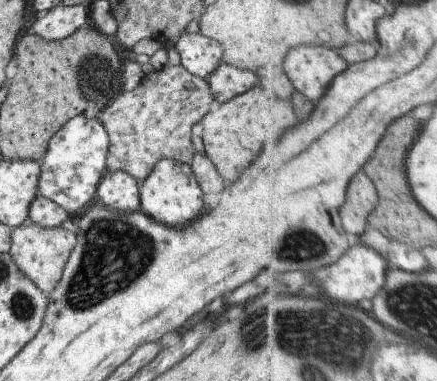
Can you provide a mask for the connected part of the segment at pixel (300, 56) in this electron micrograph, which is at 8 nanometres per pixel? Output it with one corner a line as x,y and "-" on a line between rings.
302,45
290,50
284,65
294,87
312,101
320,101
336,75
348,69
339,49
322,45

